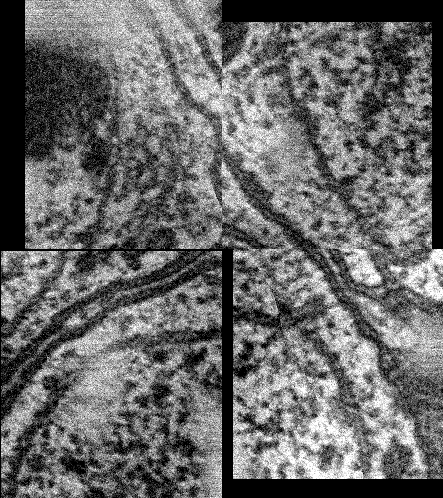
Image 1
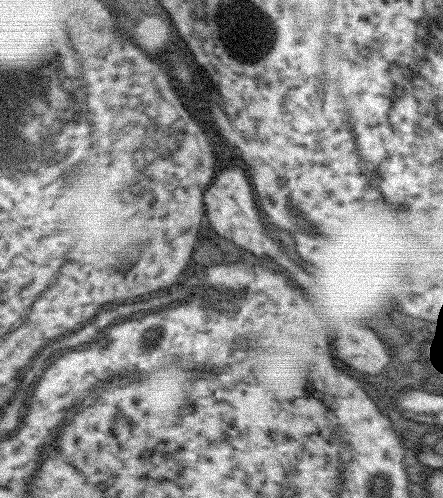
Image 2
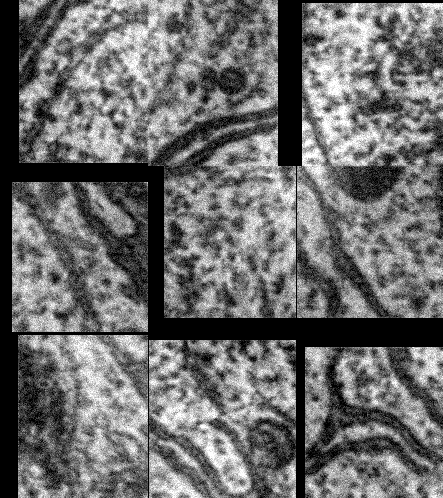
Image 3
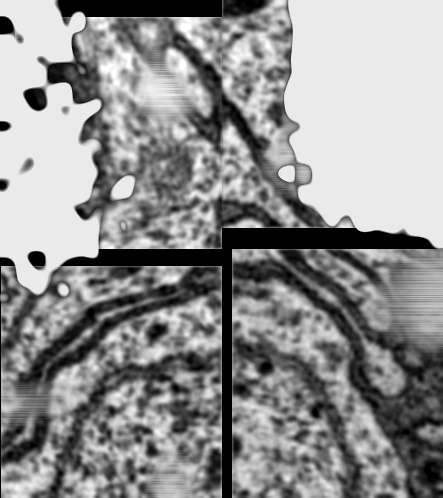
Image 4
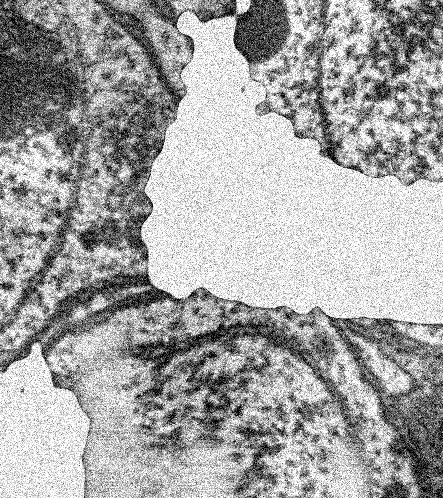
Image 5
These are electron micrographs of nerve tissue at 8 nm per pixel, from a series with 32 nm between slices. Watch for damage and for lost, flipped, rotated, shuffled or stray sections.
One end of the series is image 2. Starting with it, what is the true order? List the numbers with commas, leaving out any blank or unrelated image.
2, 4, 3, 5, 1

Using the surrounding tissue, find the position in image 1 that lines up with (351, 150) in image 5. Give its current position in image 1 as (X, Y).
(345, 161)

